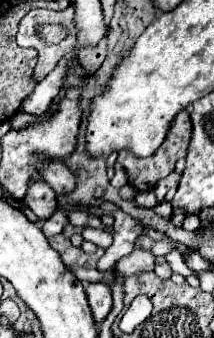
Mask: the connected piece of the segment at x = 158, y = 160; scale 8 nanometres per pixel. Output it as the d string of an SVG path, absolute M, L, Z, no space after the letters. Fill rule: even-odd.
M180 111L164 145L146 159L132 157L132 153L118 153L118 161L126 169L128 181L136 191L152 191L160 179L174 171L178 159L186 157L192 137L192 123L188 111Z

